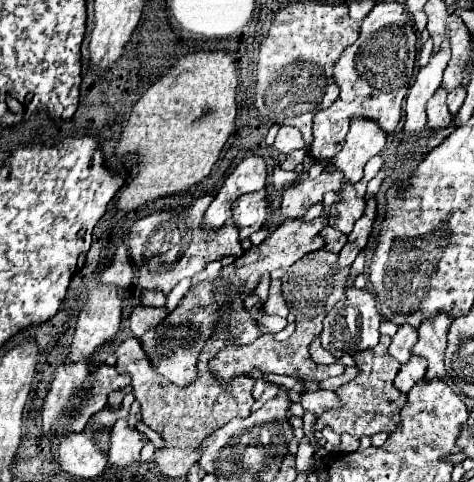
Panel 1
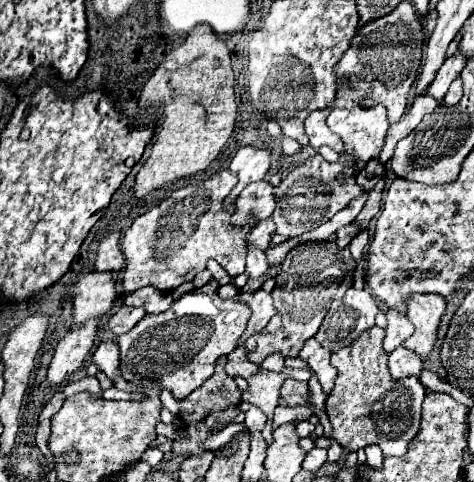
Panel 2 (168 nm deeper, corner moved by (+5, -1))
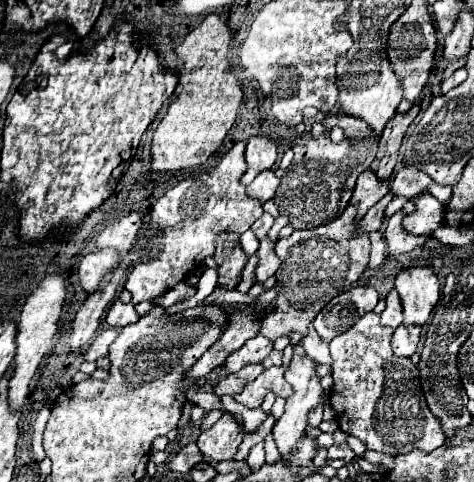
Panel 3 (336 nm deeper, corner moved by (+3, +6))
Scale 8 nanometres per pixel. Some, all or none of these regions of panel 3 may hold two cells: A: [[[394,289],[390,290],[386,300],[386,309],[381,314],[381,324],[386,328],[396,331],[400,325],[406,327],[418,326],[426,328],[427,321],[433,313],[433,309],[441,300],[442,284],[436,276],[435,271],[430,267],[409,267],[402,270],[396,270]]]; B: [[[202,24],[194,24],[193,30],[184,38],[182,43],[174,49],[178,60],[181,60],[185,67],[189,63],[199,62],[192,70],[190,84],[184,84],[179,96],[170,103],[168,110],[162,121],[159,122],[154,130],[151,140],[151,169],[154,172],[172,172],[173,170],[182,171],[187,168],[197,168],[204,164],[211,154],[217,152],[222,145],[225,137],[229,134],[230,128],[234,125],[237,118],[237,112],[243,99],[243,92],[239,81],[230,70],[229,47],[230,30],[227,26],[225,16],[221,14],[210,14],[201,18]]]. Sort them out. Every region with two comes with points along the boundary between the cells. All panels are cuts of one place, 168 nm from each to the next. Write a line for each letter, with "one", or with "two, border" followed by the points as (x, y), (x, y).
A: two, border (394, 288), (401, 301), (403, 324)
B: one

